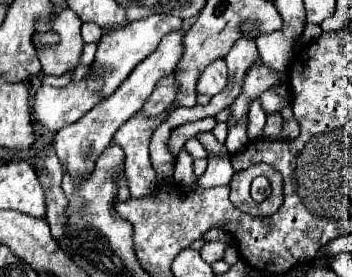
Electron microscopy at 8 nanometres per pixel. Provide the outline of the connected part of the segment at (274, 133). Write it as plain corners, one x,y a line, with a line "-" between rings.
276,113
276,115
268,115
266,119
266,127
264,127
264,137
266,139
278,139
280,137
280,129
282,129
282,115

